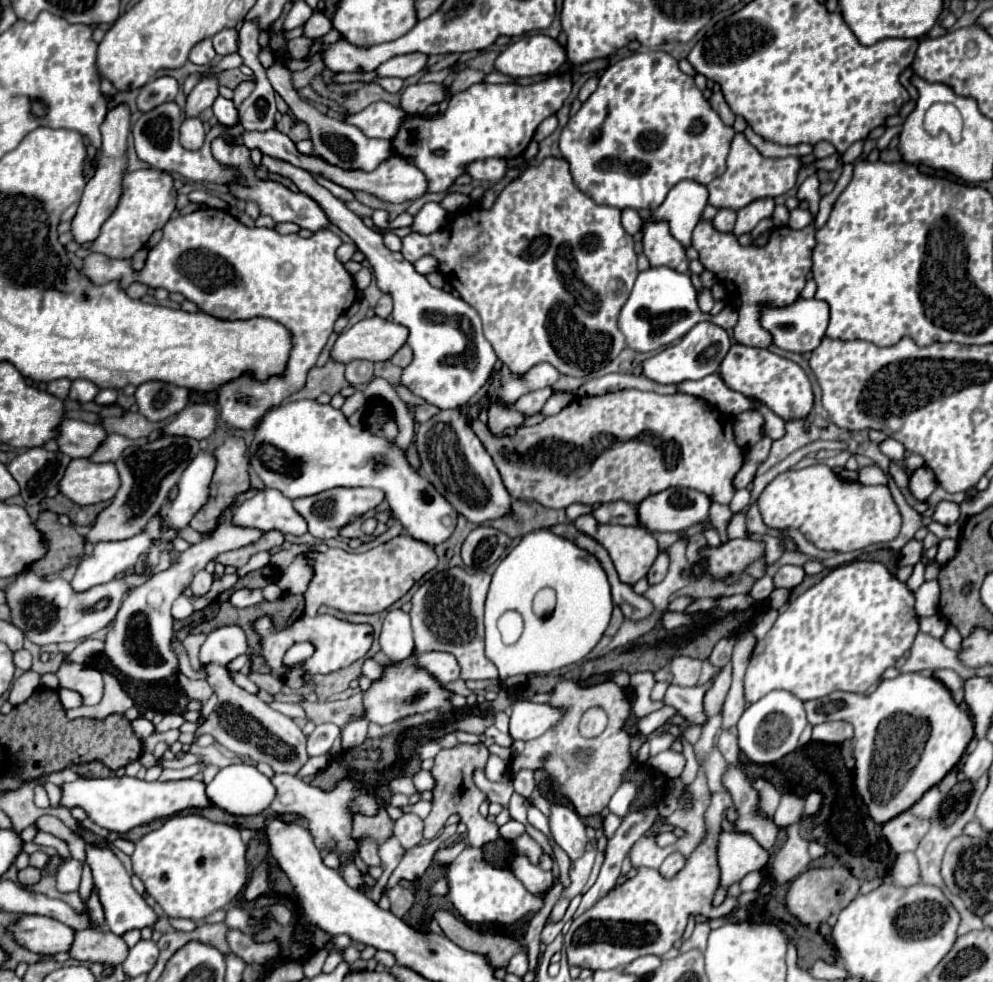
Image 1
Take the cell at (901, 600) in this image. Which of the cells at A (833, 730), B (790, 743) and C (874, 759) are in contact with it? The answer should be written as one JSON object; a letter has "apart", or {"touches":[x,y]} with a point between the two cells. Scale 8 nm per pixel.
{"A":"apart","B":{"touches":[779,689]},"C":{"touches":[835,691]}}

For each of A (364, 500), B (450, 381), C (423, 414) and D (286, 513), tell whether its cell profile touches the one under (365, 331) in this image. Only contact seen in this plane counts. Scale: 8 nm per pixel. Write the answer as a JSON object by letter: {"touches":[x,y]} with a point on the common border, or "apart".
{"A":"apart","B":{"touches":[402,325]},"C":"apart","D":"apart"}

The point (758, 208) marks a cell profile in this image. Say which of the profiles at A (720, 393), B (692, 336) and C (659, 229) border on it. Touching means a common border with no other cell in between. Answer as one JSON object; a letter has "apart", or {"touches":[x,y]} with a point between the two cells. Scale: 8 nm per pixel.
{"A":"apart","B":"apart","C":"apart"}

